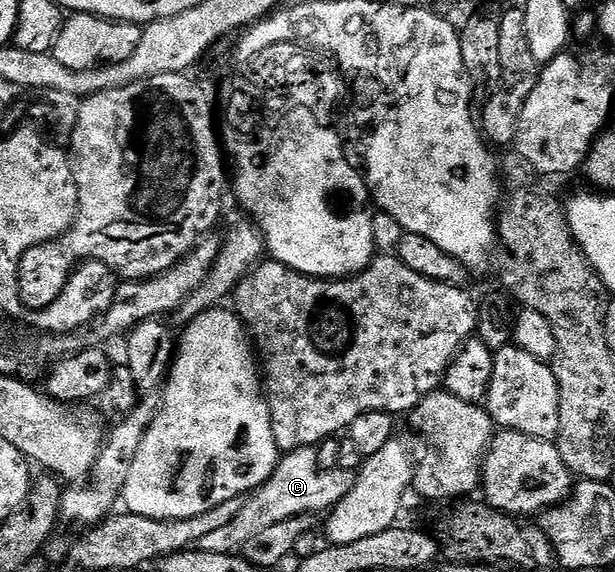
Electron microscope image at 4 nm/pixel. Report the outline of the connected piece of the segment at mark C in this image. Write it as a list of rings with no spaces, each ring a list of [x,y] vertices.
[[[311,448],[283,454],[277,460],[271,477],[245,500],[242,511],[234,515],[231,523],[226,523],[226,527],[213,531],[200,540],[200,550],[214,555],[236,555],[246,543],[250,543],[250,539],[255,539],[262,531],[274,527],[274,523],[282,523],[282,519],[317,515],[320,512],[323,514],[333,509],[352,490],[354,477],[337,468],[324,473],[318,467],[316,452],[315,448]]]

